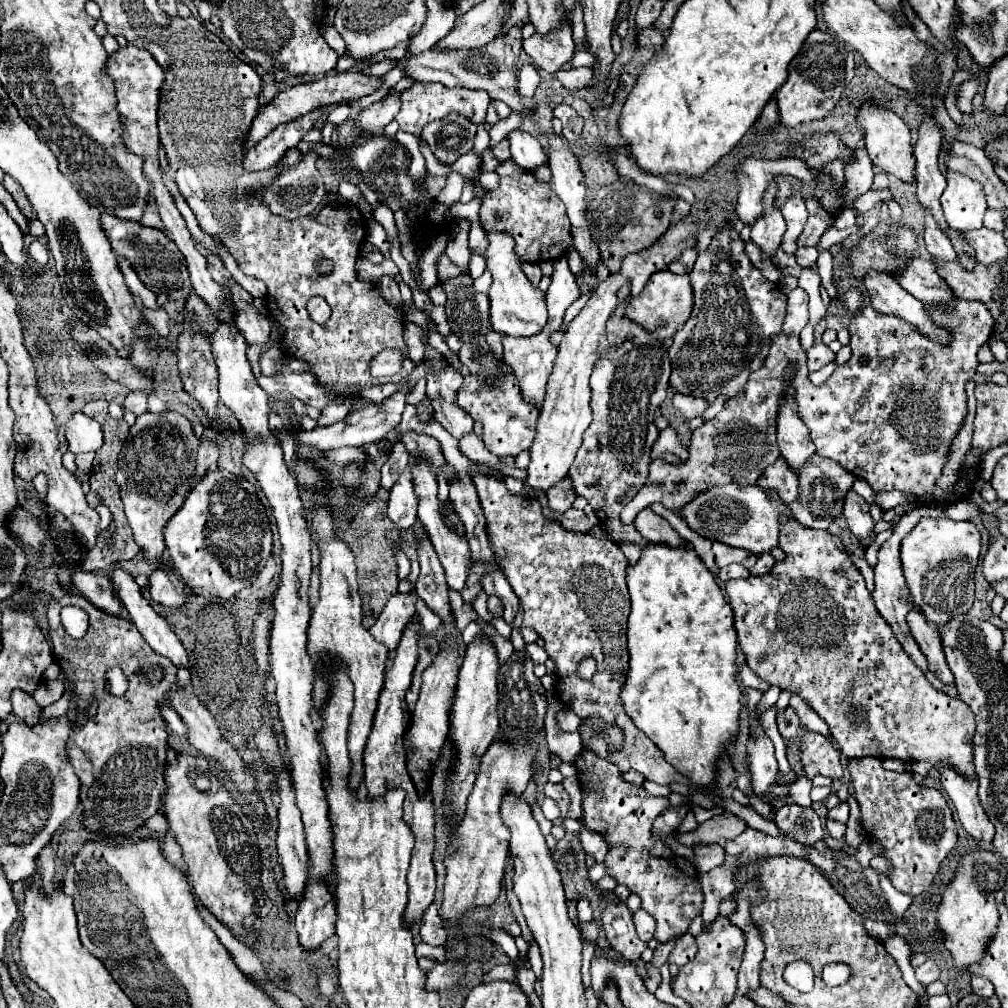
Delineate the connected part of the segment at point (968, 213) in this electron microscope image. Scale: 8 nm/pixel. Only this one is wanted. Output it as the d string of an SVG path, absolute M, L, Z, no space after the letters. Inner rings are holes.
M948 170L948 186L942 196L942 210L952 230L964 232L982 226L986 212L984 192L972 178Z

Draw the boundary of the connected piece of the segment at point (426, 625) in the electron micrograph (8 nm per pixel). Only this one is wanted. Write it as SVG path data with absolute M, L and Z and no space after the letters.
M417 597L416 601L416 611L420 617L424 632L436 634L436 630L438 630L441 625L441 620L432 610L428 610L424 601L419 597Z

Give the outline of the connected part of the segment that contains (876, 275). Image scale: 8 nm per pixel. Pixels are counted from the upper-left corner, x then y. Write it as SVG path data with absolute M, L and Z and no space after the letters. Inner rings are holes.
M868 272L864 278L864 286L870 294L870 300L872 300L872 306L876 312L898 316L898 318L910 322L912 326L916 326L922 334L926 334L928 338L932 338L936 342L942 342L942 344L950 342L948 330L936 326L930 320L924 306L920 304L920 300L916 300L912 294L904 292L904 288L900 288L900 284L894 280L894 276L882 274L882 272Z

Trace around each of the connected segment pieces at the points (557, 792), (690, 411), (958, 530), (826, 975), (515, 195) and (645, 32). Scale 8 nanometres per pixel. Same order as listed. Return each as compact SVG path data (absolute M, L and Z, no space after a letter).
M546 784L544 786L544 796L548 796L548 798L552 798L556 804L558 804L558 808L560 808L560 818L566 818L568 816L568 806L570 806L570 800L568 800L568 794L566 794L566 790L562 788L562 784Z
M676 394L672 400L672 406L684 416L684 418L696 418L702 416L702 412L708 408L708 402L704 398L694 398L694 396L684 396Z
M922 518L902 540L904 578L916 608L934 624L944 624L952 616L968 612L974 602L974 572L982 548L980 530L968 522L950 518Z
M828 964L820 976L828 986L840 986L848 980L850 968L846 964Z
M506 160L496 168L500 176L500 188L488 196L488 200L482 200L480 208L480 222L492 224L496 220L496 214L500 216L500 228L506 232L512 232L512 238L516 242L516 254L522 262L544 262L558 256L564 256L572 248L570 238L570 224L566 216L564 204L560 204L560 198L552 192L548 184L542 184L534 178L532 172L522 170L514 160Z
M654 24L636 32L636 46L638 46L638 48L662 46L664 40L666 40L666 38L664 38L664 32L658 30L658 28L654 28Z

